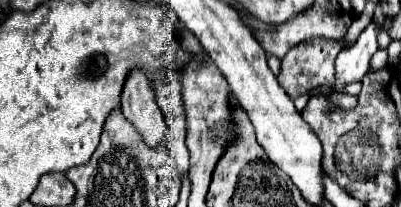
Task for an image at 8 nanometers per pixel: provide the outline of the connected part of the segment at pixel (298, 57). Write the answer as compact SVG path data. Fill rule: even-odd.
M311 38L307 42L297 44L295 48L291 48L285 58L281 60L281 72L277 76L281 88L295 100L297 96L309 92L311 88L323 86L323 84L333 84L333 64L337 54L347 48L345 40L329 40L329 38Z

